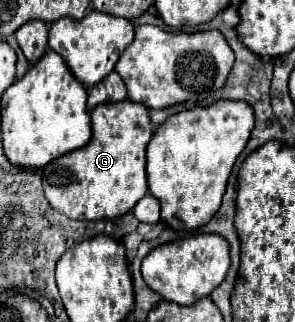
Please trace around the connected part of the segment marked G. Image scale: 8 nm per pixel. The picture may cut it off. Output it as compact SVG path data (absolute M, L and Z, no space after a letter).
M130 99L98 105L90 111L92 139L82 149L52 161L42 175L50 205L70 219L116 219L128 213L146 193L146 145L152 137L148 109Z

